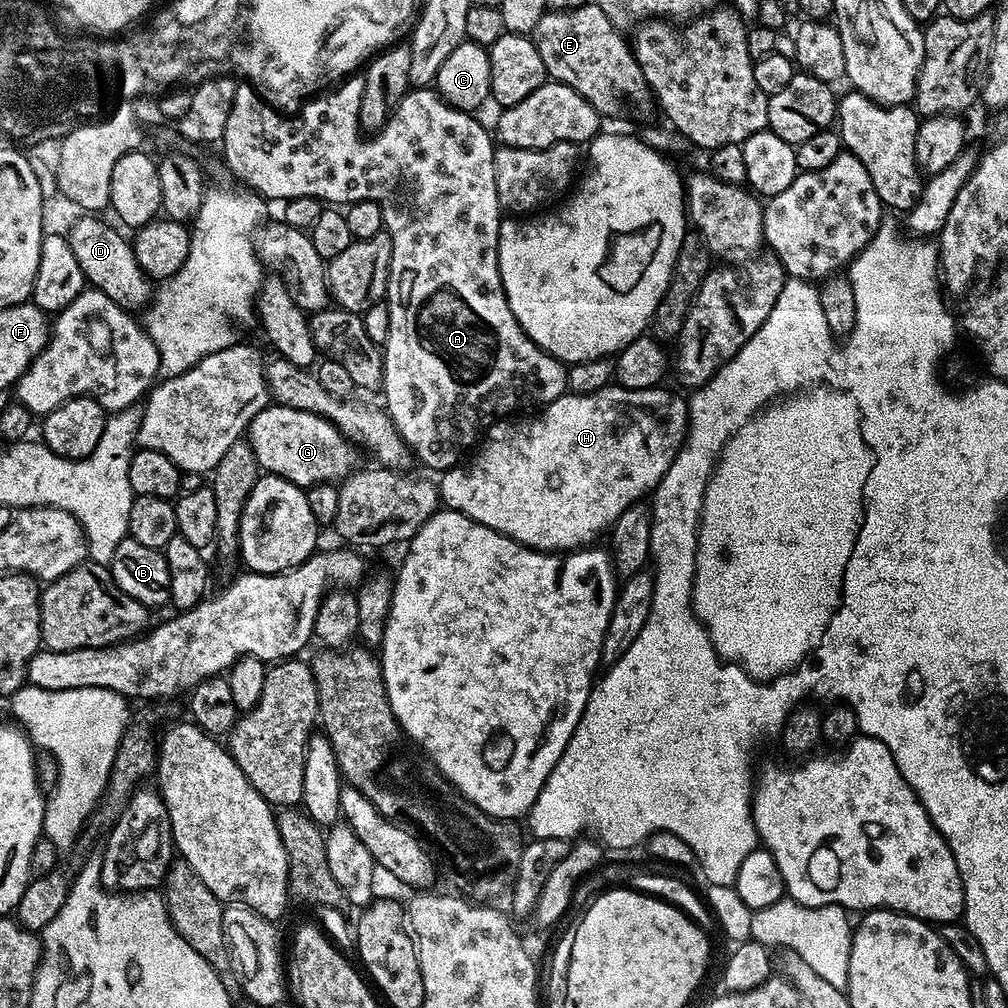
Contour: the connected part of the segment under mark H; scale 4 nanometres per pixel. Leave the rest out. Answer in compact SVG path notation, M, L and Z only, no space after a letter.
M611 382L604 388L597 389L596 392L578 393L569 391L554 402L543 405L539 411L529 416L532 416L529 420L505 418L496 421L491 428L487 429L479 447L471 453L471 456L473 455L472 461L470 461L470 456L467 462L455 464L454 467L443 469L439 473L438 487L440 499L445 509L466 514L474 522L482 522L482 526L490 526L490 530L501 532L503 536L517 540L519 544L534 548L538 552L563 554L574 552L577 548L589 547L593 542L599 541L596 539L603 532L605 535L616 523L616 519L629 506L641 503L655 489L660 479L666 474L666 470L670 470L674 458L680 452L680 447L684 445L684 437L688 435L688 400L685 397L675 396L672 392L667 392L664 386L648 389L626 389L617 382Z

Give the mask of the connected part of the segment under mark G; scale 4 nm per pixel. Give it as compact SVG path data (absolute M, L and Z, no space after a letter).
M275 402L269 403L249 422L246 431L246 442L252 447L254 458L265 473L280 476L305 490L321 482L343 481L357 471L358 468L358 464L356 464L356 455L358 455L356 445L349 442L326 418L306 410L287 408Z

